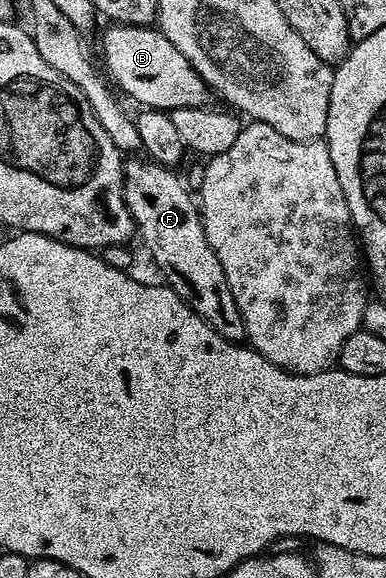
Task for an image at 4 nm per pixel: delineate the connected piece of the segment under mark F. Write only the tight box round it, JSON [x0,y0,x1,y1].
[123,157,247,343]

